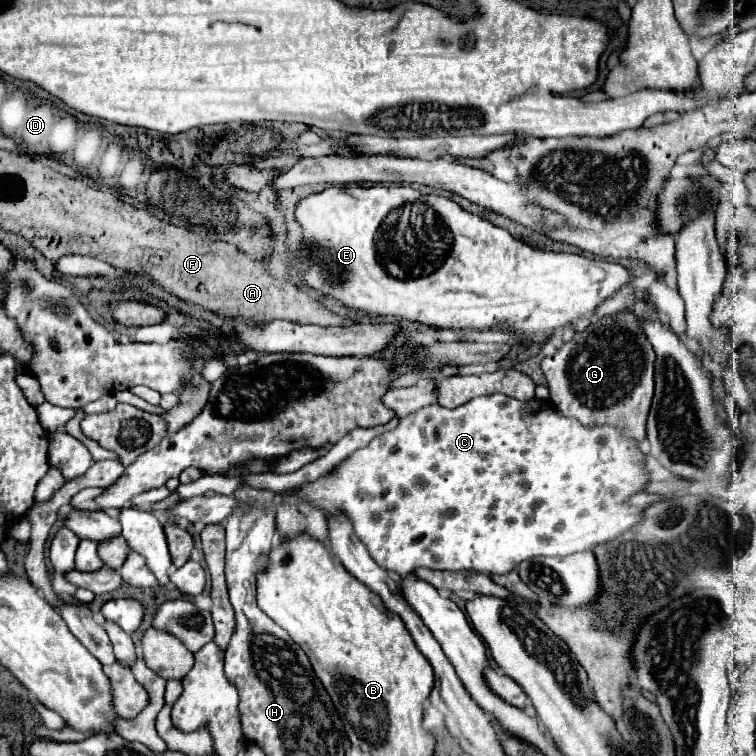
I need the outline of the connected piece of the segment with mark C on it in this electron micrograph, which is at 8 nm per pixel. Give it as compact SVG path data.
M495 393L487 397L475 397L455 409L447 409L441 405L427 405L399 421L399 425L391 431L385 431L369 441L369 445L353 451L347 459L343 459L339 465L335 465L331 471L323 473L317 481L303 483L293 489L293 493L307 505L321 509L327 517L347 517L353 525L355 535L359 541L367 547L371 557L387 569L395 577L405 577L413 573L417 567L427 567L433 571L477 571L485 573L489 577L493 575L507 575L511 571L517 571L519 565L533 557L565 557L573 553L593 551L597 545L615 541L615 537L623 535L625 531L633 529L643 519L643 511L629 505L629 499L641 491L647 489L651 483L647 469L647 455L639 447L637 441L631 441L629 435L625 435L625 429L617 425L583 425L575 417L567 417L555 409L551 401L543 399L529 399L529 401L517 401L513 397Z

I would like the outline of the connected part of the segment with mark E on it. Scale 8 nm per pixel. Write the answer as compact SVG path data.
M375 185L375 187L329 187L323 193L317 195L309 195L305 197L297 211L297 221L303 225L303 233L305 239L311 243L315 243L315 257L313 263L305 269L303 277L305 283L317 291L321 291L327 297L337 299L341 305L349 307L349 309L357 309L357 311L365 311L365 313L379 313L379 315L391 315L391 317L399 317L399 319L409 319L409 321L417 321L423 325L433 325L433 327L449 327L449 329L493 329L495 325L513 329L517 333L521 333L523 341L529 341L529 333L541 333L545 339L549 339L553 335L555 329L559 329L561 325L577 319L577 317L585 317L591 315L595 311L595 307L611 297L619 287L623 287L629 281L629 273L625 267L621 267L619 263L613 261L601 261L601 259L589 259L583 255L573 255L573 253L553 253L553 251L543 251L543 249L535 249L527 243L521 243L517 239L513 239L505 229L499 229L495 225L491 225L489 221L481 219L479 215L471 215L467 211L463 211L455 201L439 197L439 195L421 195L419 191L415 191L409 185Z

